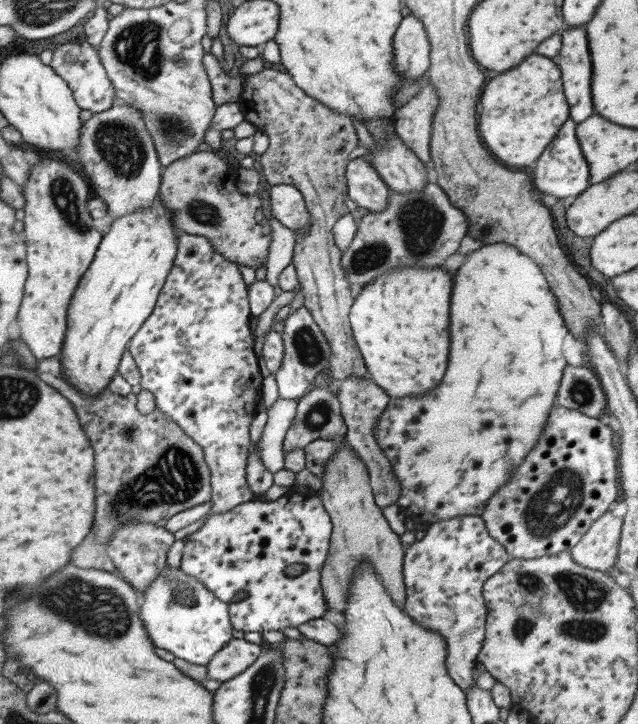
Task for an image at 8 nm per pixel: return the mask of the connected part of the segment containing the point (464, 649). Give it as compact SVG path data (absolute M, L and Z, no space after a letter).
M465 515L425 525L422 539L404 549L404 614L444 638L445 666L454 684L467 691L474 683L476 654L484 639L487 609L481 595L485 580L512 558L486 531L482 518Z

